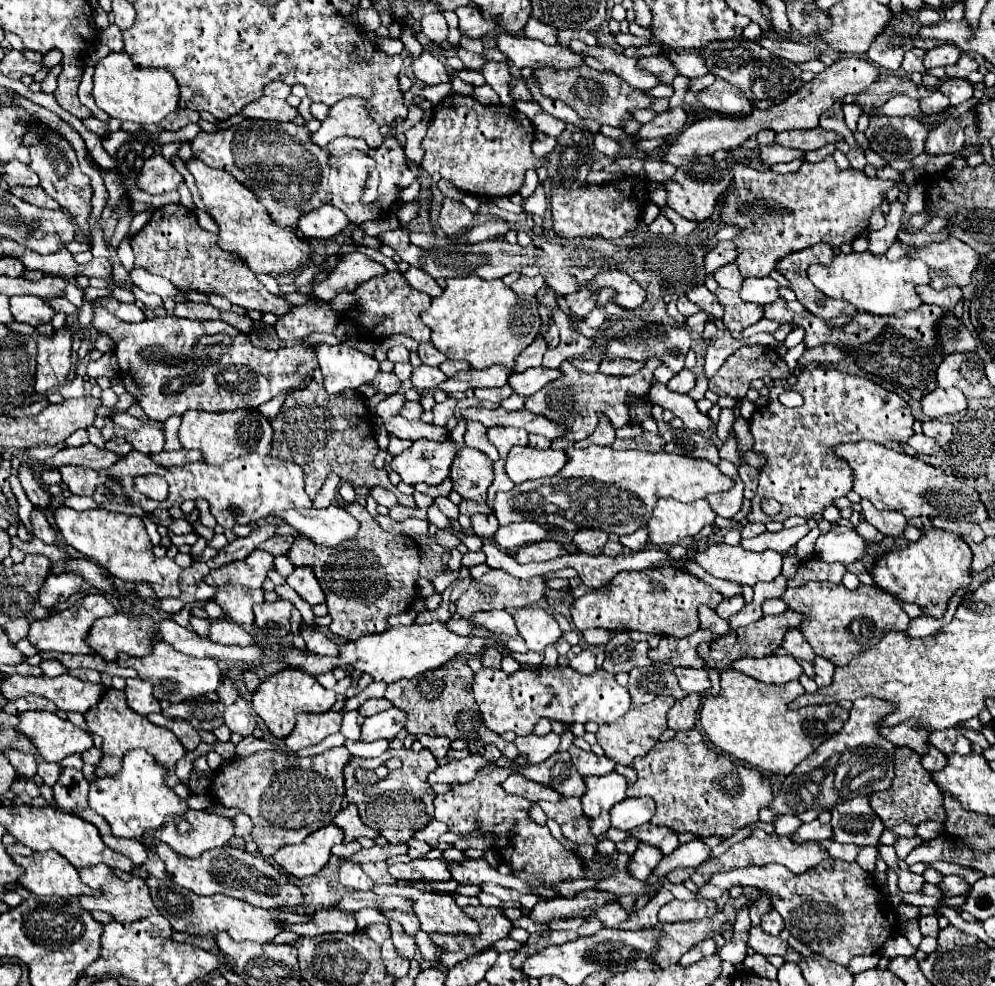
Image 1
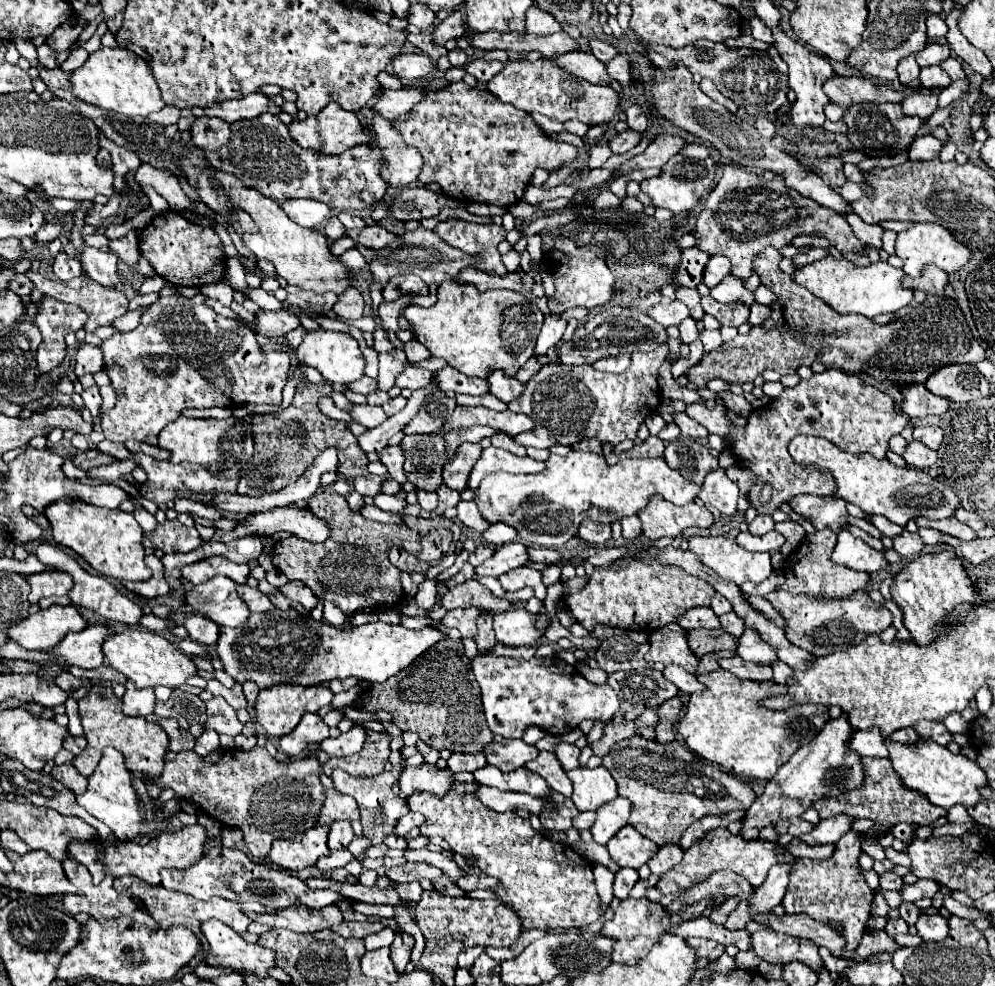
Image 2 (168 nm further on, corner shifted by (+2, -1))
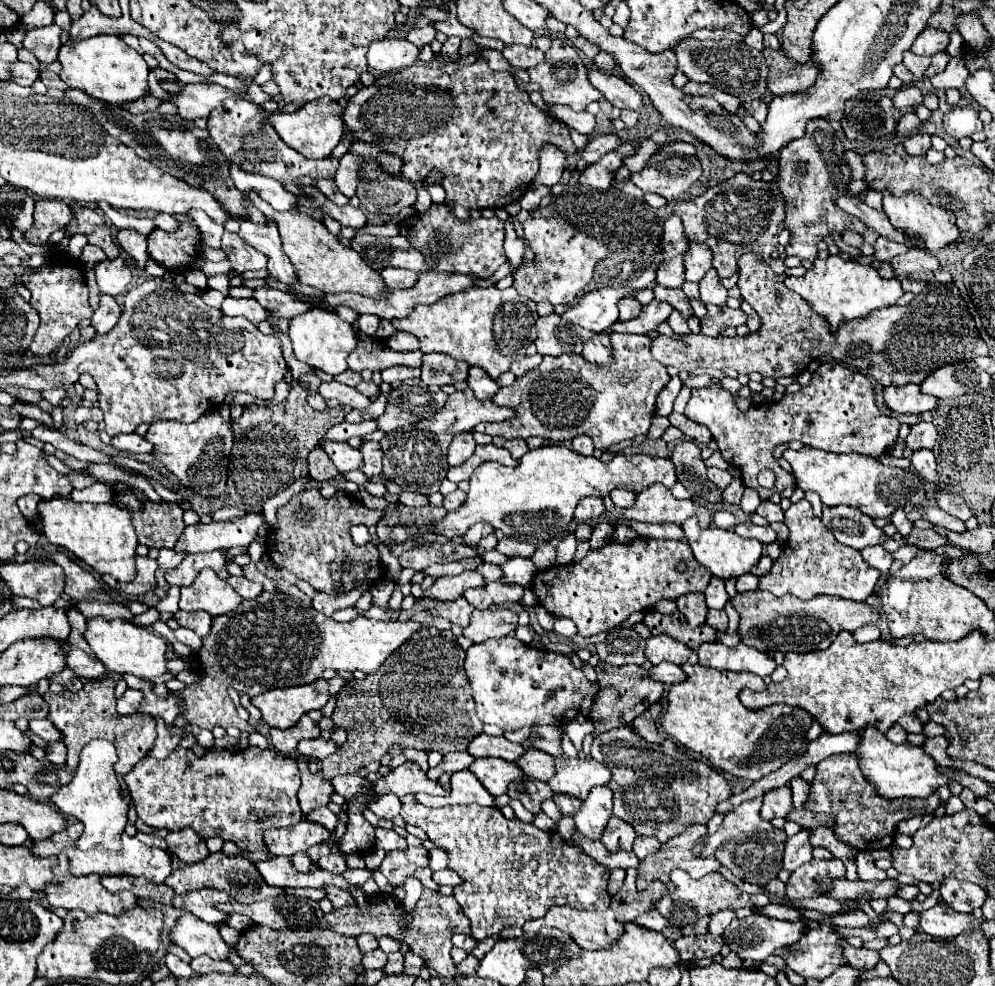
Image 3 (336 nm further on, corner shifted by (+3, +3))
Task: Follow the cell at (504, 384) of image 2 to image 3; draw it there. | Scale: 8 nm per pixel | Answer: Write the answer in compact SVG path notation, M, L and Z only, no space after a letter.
M469 368L469 376L467 376L467 386L473 390L473 394L477 398L485 398L491 400L491 394L495 394L499 390L499 386L495 384L495 380L491 380L485 370L477 370L477 368Z

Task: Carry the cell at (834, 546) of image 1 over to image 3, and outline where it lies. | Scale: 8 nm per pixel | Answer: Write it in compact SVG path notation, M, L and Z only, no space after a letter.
M867 546L867 548L861 550L861 554L863 554L863 558L865 558L865 562L867 562L869 566L877 568L877 570L883 572L883 574L889 572L891 562L893 562L893 556L891 556L891 552L887 552L883 546Z

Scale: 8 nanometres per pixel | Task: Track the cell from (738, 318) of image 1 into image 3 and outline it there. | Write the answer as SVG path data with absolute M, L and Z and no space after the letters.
M707 304L707 314L701 318L701 334L705 336L719 336L725 328L737 328L745 324L747 316L741 308L731 310L727 306L713 306Z

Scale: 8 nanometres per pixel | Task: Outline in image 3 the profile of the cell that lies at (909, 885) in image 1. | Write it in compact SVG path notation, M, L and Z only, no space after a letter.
M865 852L865 854L857 854L857 876L859 880L885 880L887 874L879 868L875 868L873 858Z

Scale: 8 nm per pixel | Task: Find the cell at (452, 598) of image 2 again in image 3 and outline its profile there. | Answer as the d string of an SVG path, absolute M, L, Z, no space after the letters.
M475 570L457 574L457 576L441 576L441 578L435 578L435 582L431 584L431 596L441 602L447 602L463 596L465 590L479 588L483 584L485 584L483 576Z

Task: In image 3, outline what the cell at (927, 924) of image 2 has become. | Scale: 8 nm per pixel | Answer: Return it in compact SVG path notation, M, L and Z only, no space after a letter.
M941 904L921 912L921 930L943 940L959 936L963 932L973 932L977 926L979 920L973 914L961 914Z

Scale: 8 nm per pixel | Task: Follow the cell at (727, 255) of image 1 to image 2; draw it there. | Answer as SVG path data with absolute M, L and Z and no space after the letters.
M698 246L682 250L682 262L680 262L680 268L676 272L678 284L688 286L688 288L696 288L702 282L704 268L706 268L710 256L712 256L710 252L704 252Z

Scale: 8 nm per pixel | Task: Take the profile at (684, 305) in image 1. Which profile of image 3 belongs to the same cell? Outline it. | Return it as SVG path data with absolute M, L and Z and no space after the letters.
M621 298L617 308L619 308L619 320L631 320L641 314L641 304L635 298Z

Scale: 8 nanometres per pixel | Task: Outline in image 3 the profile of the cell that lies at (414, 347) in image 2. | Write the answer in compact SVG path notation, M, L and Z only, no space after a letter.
M395 332L393 336L389 336L385 340L385 344L391 350L397 350L397 352L411 352L411 350L417 350L419 348L417 338L413 334L409 334L409 332Z

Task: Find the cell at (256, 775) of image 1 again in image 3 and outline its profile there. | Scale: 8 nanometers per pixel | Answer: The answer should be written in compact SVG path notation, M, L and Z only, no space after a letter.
M175 748L167 758L143 758L133 766L129 774L125 774L125 784L129 786L131 798L135 802L137 816L151 828L165 828L169 832L179 832L191 826L203 840L211 836L221 836L223 840L231 840L243 850L257 850L263 846L263 832L267 828L291 826L303 820L297 790L301 784L297 762L289 756L283 756L275 750L261 748L245 748L245 750L225 750L211 748L199 758L191 750Z

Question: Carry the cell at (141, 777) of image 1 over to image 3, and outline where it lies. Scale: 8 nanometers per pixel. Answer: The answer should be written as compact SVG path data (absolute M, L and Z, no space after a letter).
M91 740L83 750L81 750L81 762L75 770L75 776L69 784L61 786L49 800L53 806L57 806L65 816L77 818L85 830L75 842L79 850L89 850L93 844L103 844L105 848L113 852L118 852L122 848L119 834L125 830L128 822L129 800L124 796L117 774L113 770L113 764L117 760L115 748L107 740Z

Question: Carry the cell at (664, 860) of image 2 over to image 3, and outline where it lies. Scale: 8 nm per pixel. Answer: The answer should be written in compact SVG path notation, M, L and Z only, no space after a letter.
M637 836L635 838L635 842L633 842L633 852L635 852L635 856L639 858L639 860L643 860L643 858L647 858L649 854L653 854L657 848L659 848L661 844L657 842L657 838L649 838L649 836Z

